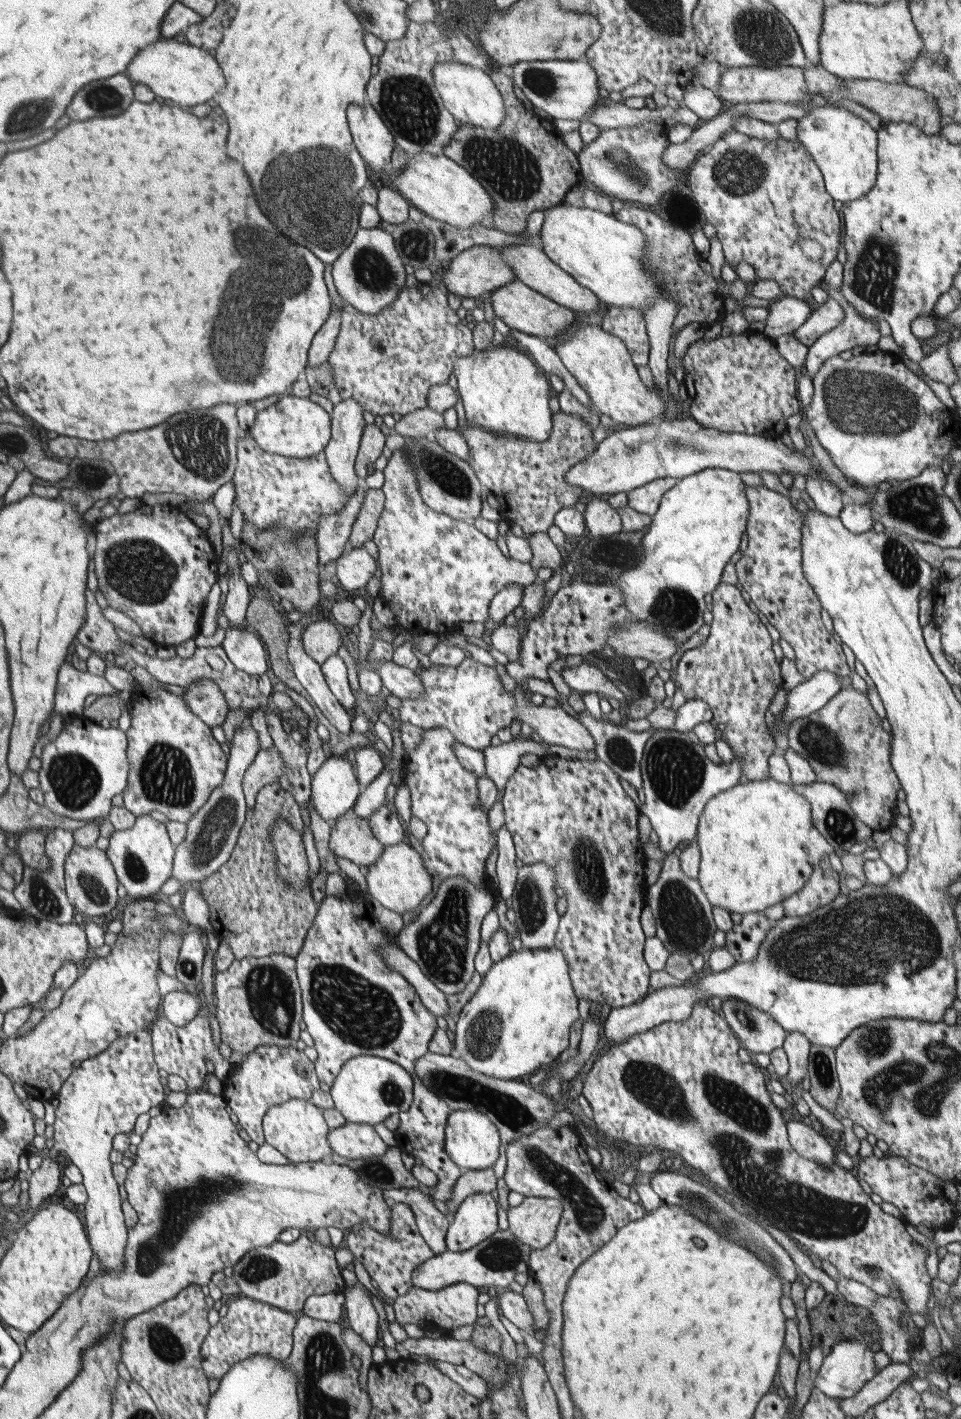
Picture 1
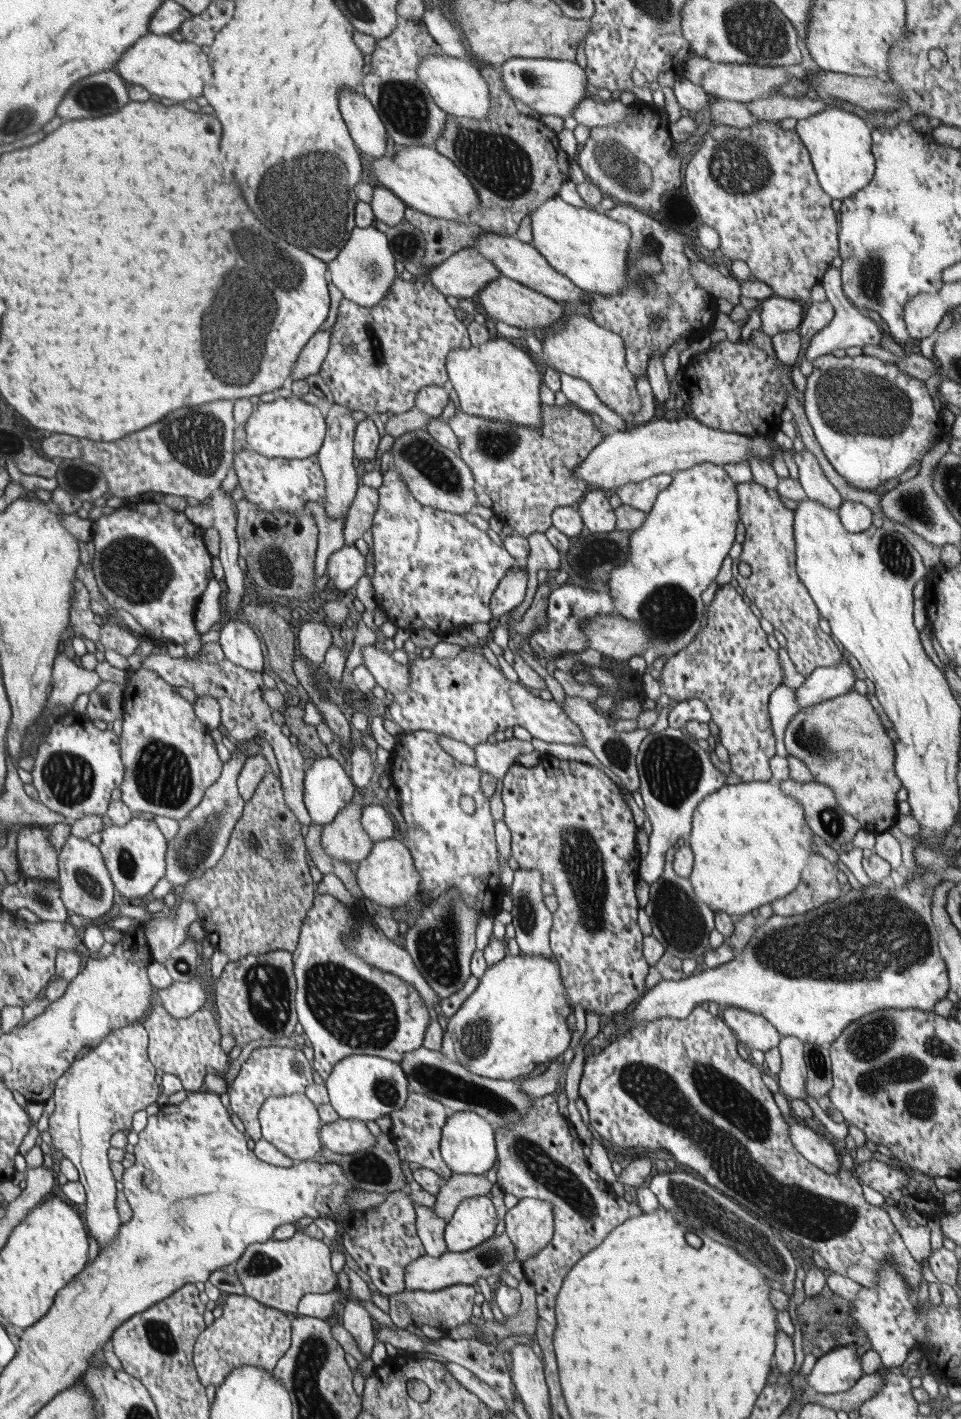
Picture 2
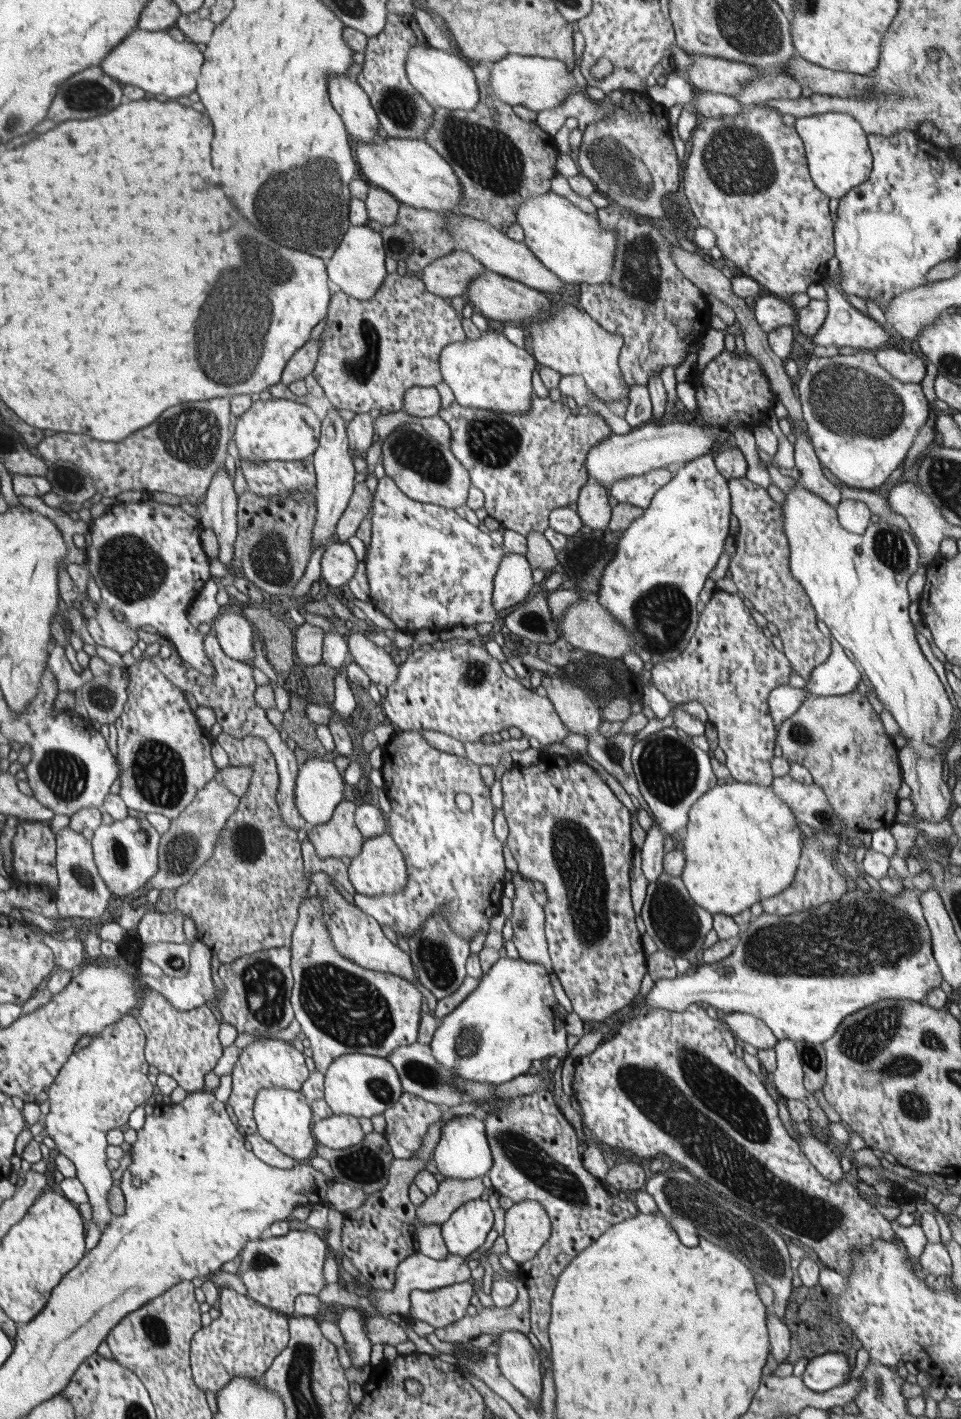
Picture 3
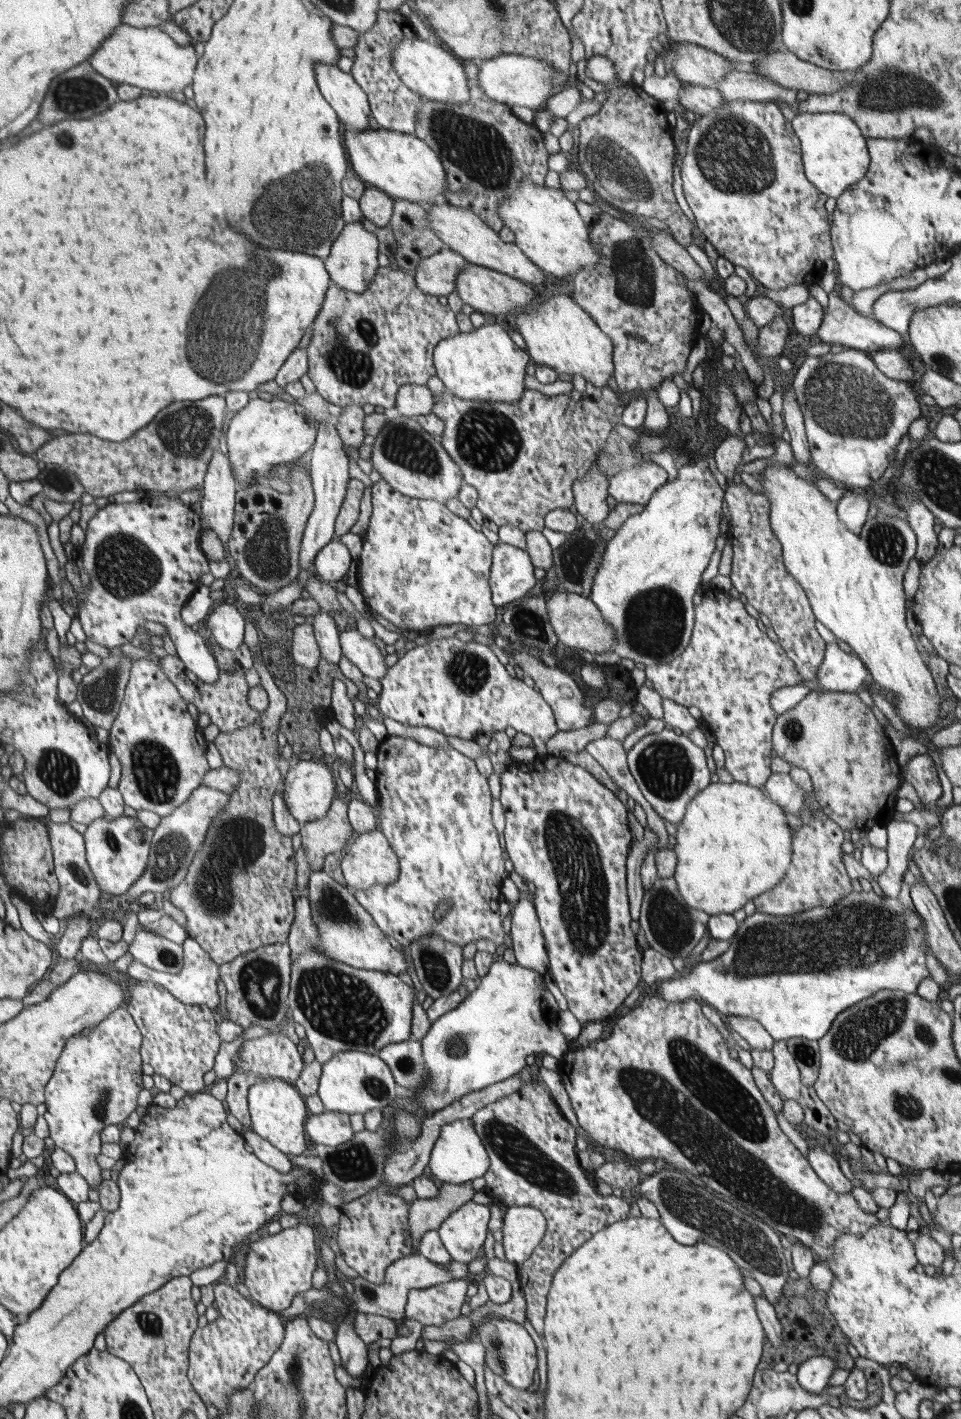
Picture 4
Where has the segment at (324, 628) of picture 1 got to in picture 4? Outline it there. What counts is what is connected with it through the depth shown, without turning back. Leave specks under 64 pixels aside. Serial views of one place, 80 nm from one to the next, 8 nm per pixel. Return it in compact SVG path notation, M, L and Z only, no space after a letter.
M308 623L296 625L292 636L293 664L307 669L319 666L322 661L322 650L319 648L315 628Z

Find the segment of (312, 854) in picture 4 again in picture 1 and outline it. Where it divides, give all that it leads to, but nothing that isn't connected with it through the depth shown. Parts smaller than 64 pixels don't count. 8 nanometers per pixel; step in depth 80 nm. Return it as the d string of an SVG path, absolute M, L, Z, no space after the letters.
M355 808L340 816L330 830L330 852L357 865L376 864L384 853L384 846L372 832L368 819L358 817Z

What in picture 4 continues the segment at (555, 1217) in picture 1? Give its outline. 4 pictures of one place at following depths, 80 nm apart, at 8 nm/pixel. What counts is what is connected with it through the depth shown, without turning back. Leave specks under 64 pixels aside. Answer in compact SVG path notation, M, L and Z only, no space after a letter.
M528 1205L507 1207L503 1220L502 1244L506 1260L518 1266L539 1247L547 1232L547 1220L540 1210Z

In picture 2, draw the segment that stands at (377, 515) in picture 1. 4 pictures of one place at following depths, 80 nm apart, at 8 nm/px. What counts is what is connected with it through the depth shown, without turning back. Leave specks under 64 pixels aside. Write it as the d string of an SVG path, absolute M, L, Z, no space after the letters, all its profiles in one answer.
M361 485L357 488L357 493L346 517L344 538L345 544L354 546L356 540L364 536L364 532L371 530L372 518L375 518L379 508L378 489Z

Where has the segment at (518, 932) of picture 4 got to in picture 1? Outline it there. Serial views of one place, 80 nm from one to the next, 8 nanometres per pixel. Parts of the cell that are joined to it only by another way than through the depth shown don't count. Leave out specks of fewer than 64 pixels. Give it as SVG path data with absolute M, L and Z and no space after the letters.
M535 862L519 868L512 900L516 913L515 925L520 929L520 938L524 948L534 950L555 946L556 931L560 923L560 914L556 910L556 902L558 902L558 896L554 891L556 885L556 871L545 862Z

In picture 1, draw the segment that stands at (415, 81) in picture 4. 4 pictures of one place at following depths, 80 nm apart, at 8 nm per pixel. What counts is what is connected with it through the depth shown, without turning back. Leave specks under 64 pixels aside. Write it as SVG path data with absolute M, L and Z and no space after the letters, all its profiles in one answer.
M452 60L439 62L433 69L433 79L445 107L457 122L482 128L498 128L507 119L504 97L490 79L487 71Z

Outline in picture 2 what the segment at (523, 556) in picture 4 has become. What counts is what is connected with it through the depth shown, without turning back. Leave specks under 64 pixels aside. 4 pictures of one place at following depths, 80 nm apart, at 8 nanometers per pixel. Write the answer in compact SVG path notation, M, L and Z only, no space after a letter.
M512 567L508 573L504 574L504 579L496 587L491 598L491 612L495 619L522 604L526 596L526 584L528 584L527 568Z

